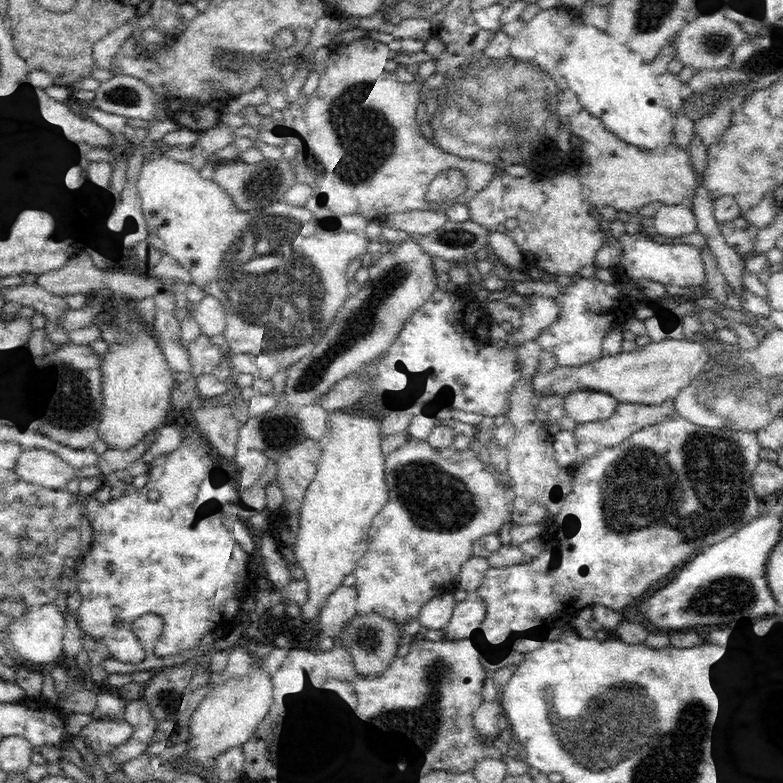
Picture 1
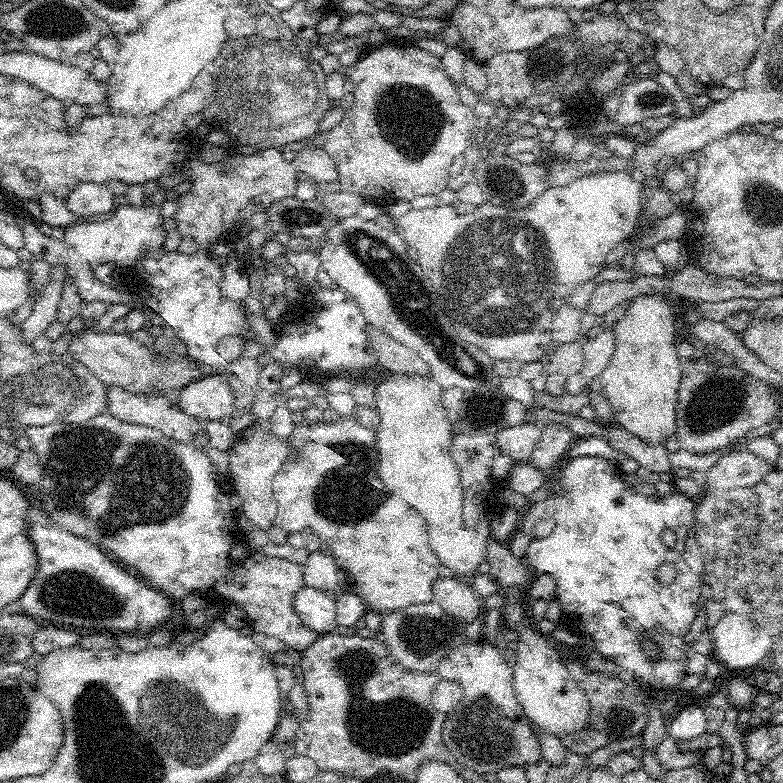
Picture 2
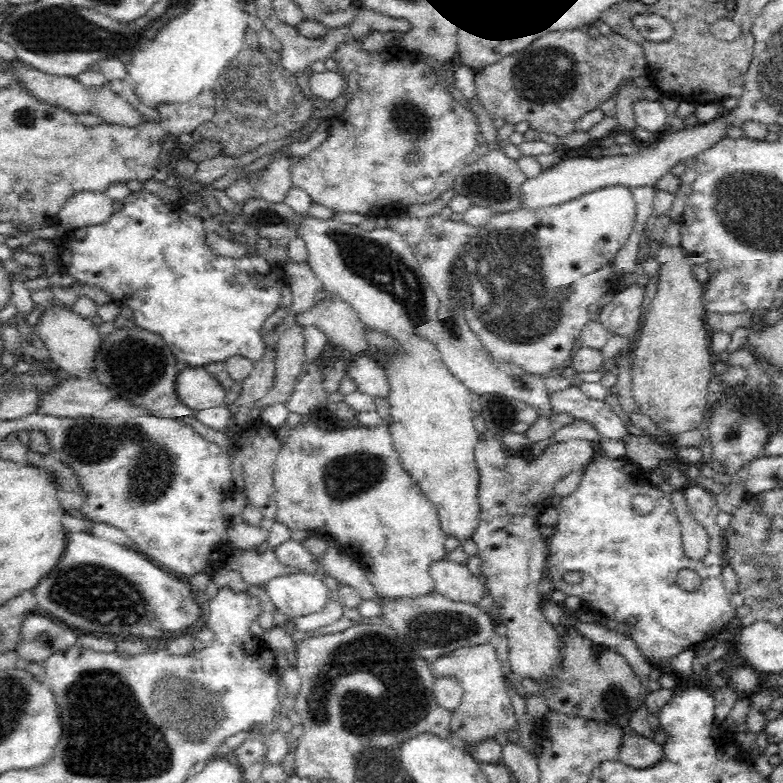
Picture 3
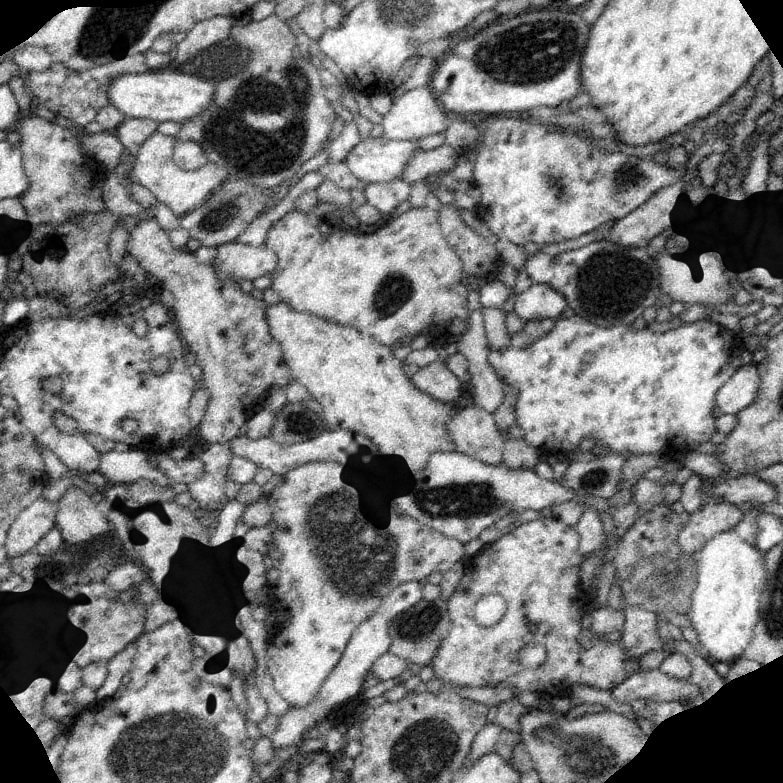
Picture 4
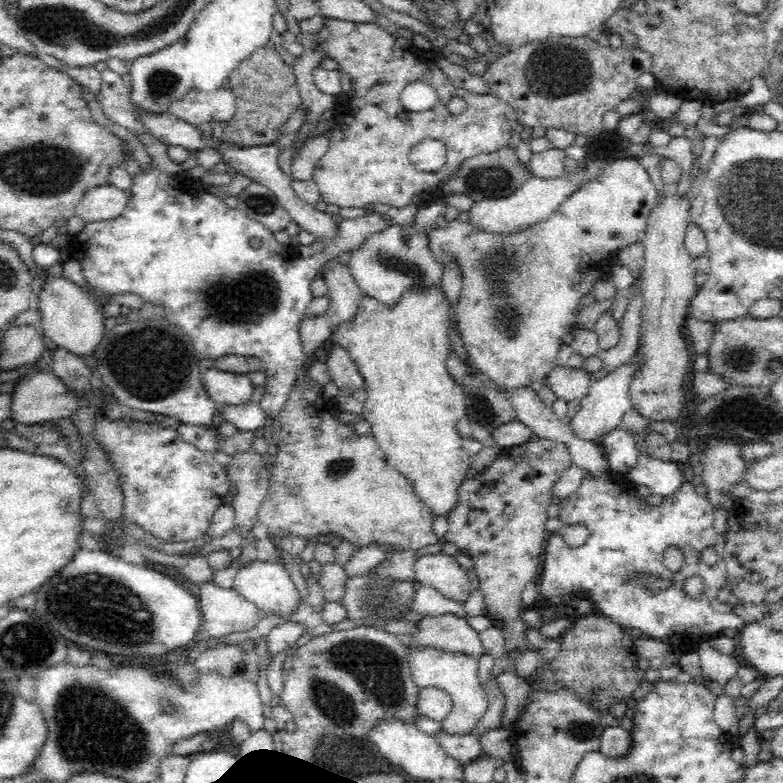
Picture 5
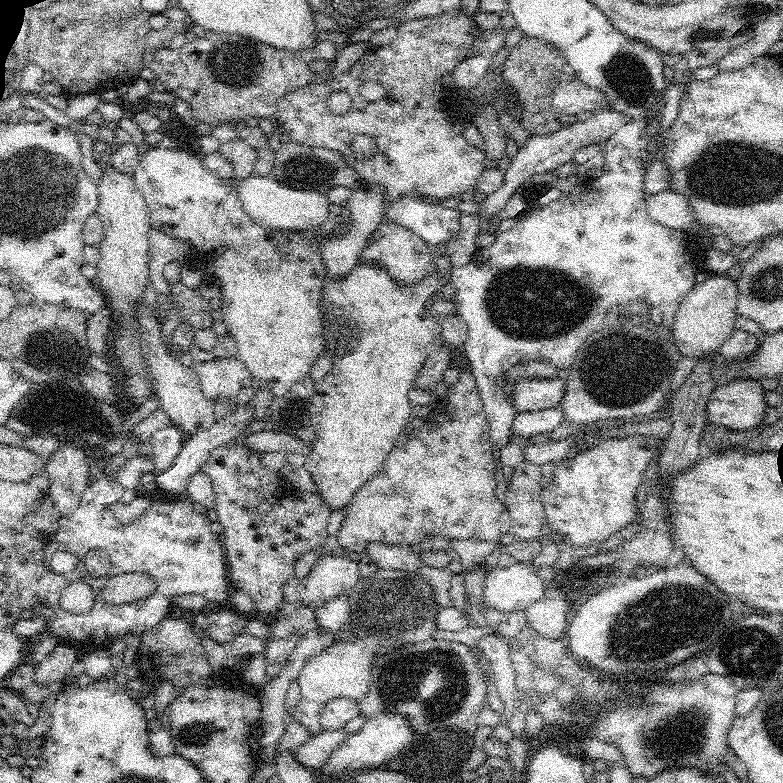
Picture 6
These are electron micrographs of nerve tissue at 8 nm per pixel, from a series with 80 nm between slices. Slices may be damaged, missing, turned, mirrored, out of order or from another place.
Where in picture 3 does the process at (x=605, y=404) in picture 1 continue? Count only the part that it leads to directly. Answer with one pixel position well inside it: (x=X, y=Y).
(x=196, y=387)

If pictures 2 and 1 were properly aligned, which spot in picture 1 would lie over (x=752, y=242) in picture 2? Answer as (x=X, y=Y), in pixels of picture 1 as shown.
(x=22, y=237)

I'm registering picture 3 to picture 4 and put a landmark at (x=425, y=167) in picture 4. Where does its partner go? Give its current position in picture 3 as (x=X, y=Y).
(x=255, y=559)

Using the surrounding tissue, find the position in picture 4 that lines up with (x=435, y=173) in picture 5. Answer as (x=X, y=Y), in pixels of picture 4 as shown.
(x=473, y=599)

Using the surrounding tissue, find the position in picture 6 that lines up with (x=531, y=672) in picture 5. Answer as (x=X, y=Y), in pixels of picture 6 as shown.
(x=241, y=679)

